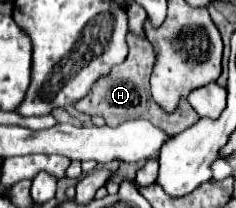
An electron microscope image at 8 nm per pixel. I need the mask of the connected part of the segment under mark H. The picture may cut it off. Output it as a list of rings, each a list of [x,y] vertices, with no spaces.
[[[128,31],[128,49],[130,51],[128,51],[126,61],[116,65],[108,75],[100,77],[92,85],[92,91],[88,91],[88,95],[84,99],[74,103],[74,109],[80,113],[86,113],[90,117],[94,117],[94,115],[104,117],[106,125],[110,125],[110,127],[118,127],[120,123],[130,121],[130,119],[148,119],[152,125],[164,129],[170,135],[178,135],[184,129],[192,127],[200,117],[196,115],[196,111],[190,107],[188,101],[182,101],[176,113],[166,115],[152,99],[148,81],[150,81],[150,73],[152,73],[152,67],[156,61],[156,53],[154,53],[154,47],[148,43],[148,39],[132,35],[132,31]]]

